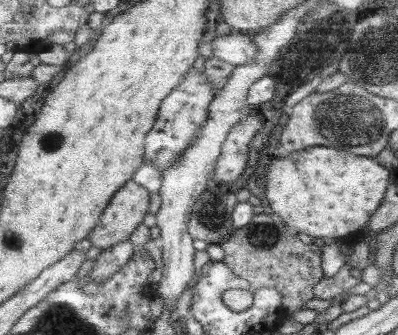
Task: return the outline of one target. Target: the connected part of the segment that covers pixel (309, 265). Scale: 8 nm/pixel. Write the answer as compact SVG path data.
M261 213L249 226L237 229L221 244L226 252L224 262L239 277L247 279L256 291L263 288L279 289L285 297L287 312L297 314L304 304L317 298L316 287L325 279L324 250L321 248L321 256L317 256L317 250L313 250L315 242L305 246L305 240L299 240L301 236L291 232L281 215Z

